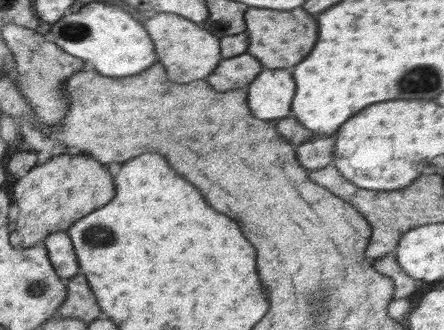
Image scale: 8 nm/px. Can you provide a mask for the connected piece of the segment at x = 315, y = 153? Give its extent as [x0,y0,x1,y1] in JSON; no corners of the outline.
[296,136,336,170]

